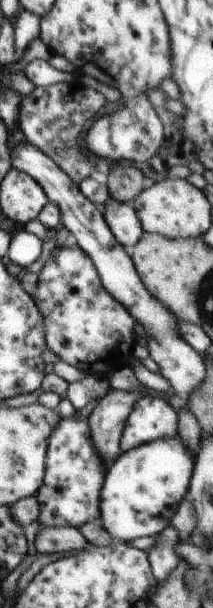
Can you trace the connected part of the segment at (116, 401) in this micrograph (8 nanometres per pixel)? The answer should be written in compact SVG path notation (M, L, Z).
M110 389L88 417L92 442L100 458L106 462L107 469L110 463L123 453L120 448L120 438L126 419L134 410L138 400L140 394L136 392Z

